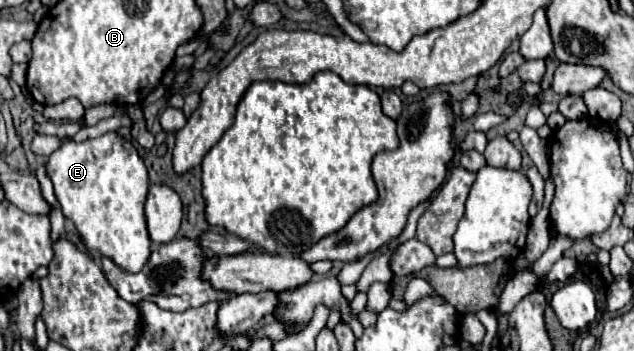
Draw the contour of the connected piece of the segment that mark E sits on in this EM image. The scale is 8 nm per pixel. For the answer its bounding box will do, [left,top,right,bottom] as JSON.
[45,132,151,270]

